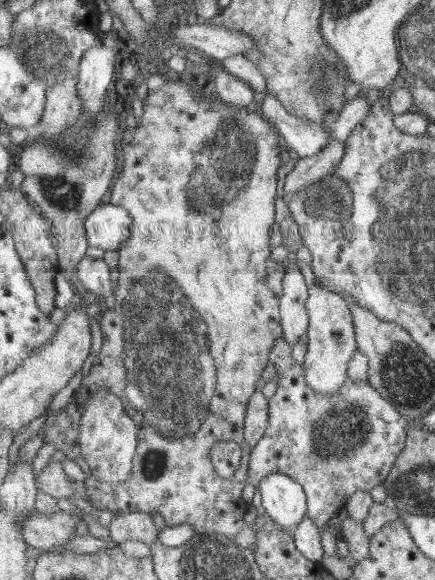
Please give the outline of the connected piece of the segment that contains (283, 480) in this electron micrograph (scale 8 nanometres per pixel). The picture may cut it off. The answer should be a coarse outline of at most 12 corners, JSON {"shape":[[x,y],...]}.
{"shape":[[280,471],[258,486],[262,506],[294,534],[308,514],[303,484]]}

